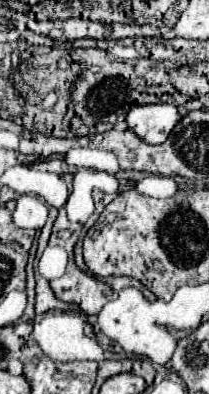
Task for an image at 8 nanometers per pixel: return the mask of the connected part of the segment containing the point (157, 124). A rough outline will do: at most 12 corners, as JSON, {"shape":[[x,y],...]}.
{"shape":[[168,103],[140,105],[128,129],[150,145],[164,143],[180,119]]}

